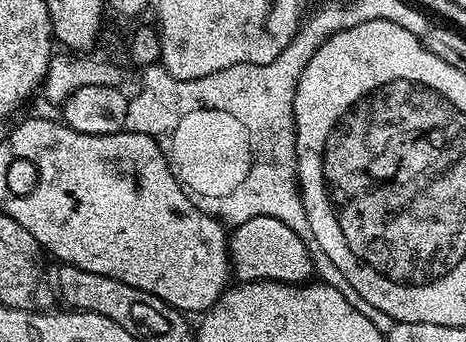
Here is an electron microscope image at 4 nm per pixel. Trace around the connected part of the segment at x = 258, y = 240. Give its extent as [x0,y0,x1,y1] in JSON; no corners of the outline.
[229,217,314,285]

